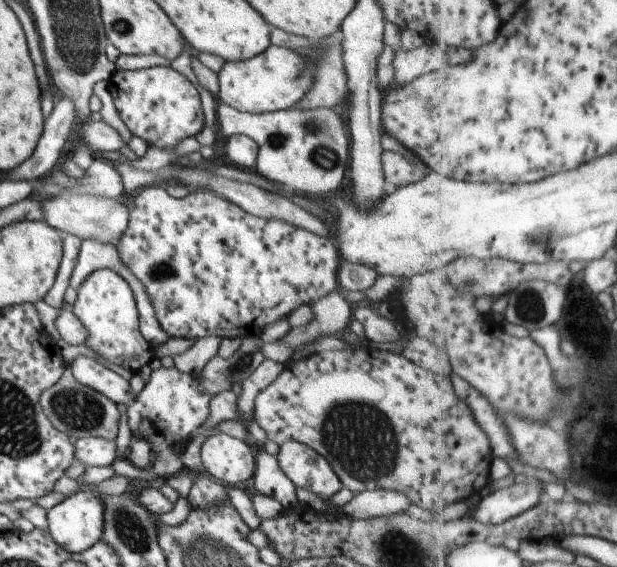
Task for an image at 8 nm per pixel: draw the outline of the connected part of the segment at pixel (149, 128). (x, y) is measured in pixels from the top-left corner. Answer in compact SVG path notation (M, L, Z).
M171 66L116 70L107 80L107 86L121 120L148 146L175 149L179 142L193 138L205 126L201 98L195 84Z

